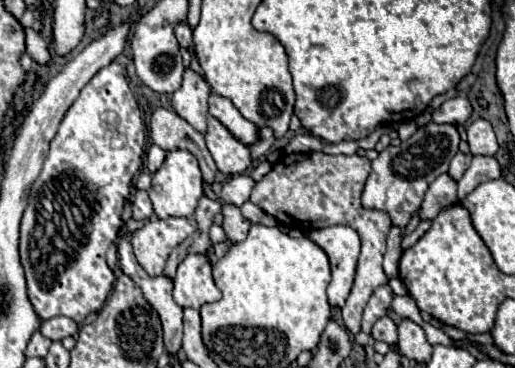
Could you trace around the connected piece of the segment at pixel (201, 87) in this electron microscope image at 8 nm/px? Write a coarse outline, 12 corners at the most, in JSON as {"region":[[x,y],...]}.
{"region":[[185,69],[173,109],[207,133],[209,85]]}

